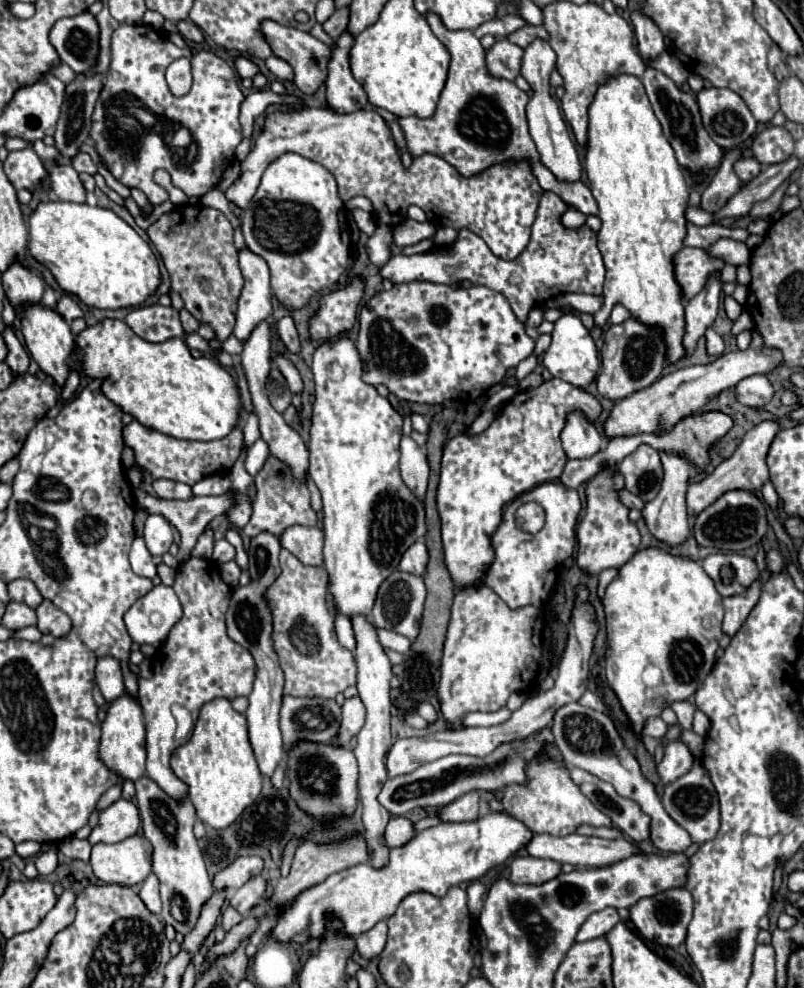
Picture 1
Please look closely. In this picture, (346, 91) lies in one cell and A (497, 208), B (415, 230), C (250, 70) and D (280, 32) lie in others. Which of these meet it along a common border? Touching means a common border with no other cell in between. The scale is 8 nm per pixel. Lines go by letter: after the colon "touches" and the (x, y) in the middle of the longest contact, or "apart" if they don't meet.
A: touches (345, 113)
B: apart
C: apart
D: touches (328, 65)

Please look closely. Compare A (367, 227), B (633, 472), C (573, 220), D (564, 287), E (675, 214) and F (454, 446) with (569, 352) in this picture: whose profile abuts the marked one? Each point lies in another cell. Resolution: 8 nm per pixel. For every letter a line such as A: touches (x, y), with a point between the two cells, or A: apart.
A: apart
B: apart
C: apart
D: apart
E: touches (591, 336)
F: touches (570, 383)

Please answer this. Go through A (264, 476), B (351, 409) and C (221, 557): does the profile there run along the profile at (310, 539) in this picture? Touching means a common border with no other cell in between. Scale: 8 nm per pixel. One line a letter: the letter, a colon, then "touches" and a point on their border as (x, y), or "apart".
A: touches (297, 524)
B: touches (323, 543)
C: apart

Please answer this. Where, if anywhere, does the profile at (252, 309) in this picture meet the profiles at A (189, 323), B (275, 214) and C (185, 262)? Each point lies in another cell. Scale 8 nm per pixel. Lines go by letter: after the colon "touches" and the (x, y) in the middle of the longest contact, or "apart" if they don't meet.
A: apart
B: touches (266, 264)
C: touches (240, 291)

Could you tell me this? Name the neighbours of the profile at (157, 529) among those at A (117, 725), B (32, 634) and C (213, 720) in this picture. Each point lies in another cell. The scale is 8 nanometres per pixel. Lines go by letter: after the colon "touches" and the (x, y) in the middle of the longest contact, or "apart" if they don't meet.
A: apart
B: apart
C: apart

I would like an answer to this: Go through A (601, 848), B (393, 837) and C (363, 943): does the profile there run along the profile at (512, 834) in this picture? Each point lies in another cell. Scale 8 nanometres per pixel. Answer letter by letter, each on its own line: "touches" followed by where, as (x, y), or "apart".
A: touches (527, 842)
B: touches (404, 844)
C: touches (371, 928)

